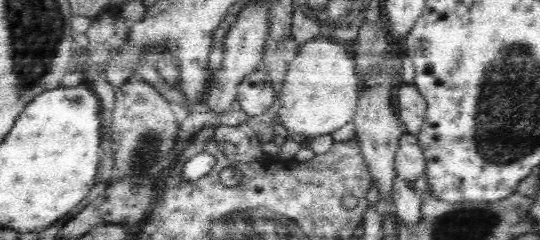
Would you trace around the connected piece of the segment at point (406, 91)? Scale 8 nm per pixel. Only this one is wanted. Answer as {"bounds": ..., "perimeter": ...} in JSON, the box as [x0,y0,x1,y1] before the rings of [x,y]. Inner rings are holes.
{"bounds":[394,83,426,134],"perimeter":[[[401,83],[395,90],[394,101],[404,131],[417,134],[424,124],[426,114],[426,101],[417,86]]]}

